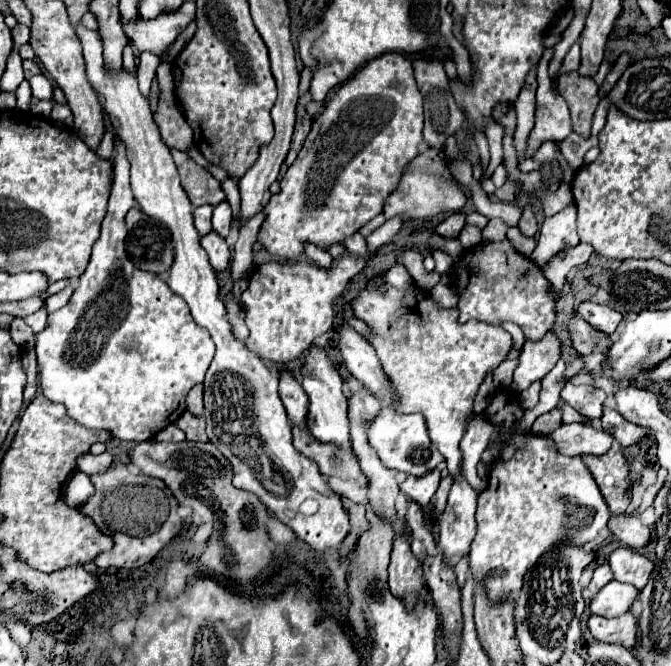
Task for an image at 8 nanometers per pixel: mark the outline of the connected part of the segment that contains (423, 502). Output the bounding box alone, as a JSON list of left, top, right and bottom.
[400,470,440,508]

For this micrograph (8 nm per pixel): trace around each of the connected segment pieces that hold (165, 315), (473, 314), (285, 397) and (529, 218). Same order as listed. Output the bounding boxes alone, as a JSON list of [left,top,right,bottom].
[[36,138,214,442],[454,240,556,340],[280,370,308,428],[518,206,538,236]]

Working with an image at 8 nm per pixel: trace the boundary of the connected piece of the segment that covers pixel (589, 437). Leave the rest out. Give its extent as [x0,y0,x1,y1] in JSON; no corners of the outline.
[546,424,614,456]

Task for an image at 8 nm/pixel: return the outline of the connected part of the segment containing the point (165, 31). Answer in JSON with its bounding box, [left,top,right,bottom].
[122,8,192,58]

